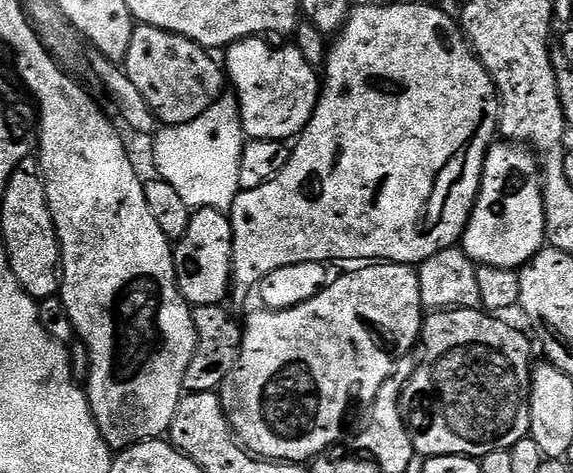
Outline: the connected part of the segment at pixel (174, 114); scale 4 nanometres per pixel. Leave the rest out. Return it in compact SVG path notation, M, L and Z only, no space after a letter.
M140 24L130 39L123 68L156 120L162 126L176 127L196 120L224 94L223 87L227 85L224 68L209 55L206 48L183 35Z

